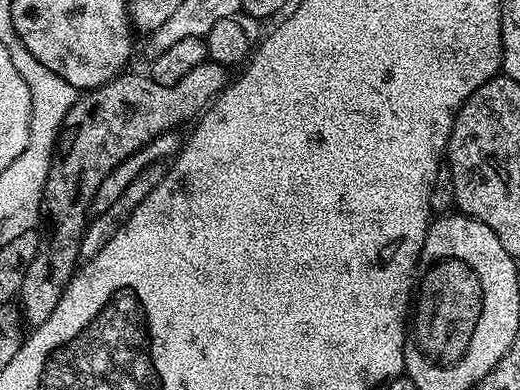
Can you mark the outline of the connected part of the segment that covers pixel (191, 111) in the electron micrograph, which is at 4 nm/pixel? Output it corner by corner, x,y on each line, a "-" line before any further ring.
207,62
184,74
184,78
172,86
160,86
146,74
123,74
104,86
79,95
62,120
62,131
58,134
46,185
42,188
40,216
44,224
46,220
46,232
41,233
42,245
36,258
32,258
32,266
28,266
28,274
24,274
22,283
20,316
25,323
26,320
30,323
31,329
39,328
52,318
52,310
60,306
60,298
64,298
64,290
68,290
70,279
79,267
78,247
100,182
104,182
117,164
141,150
149,140
201,117
226,87
226,72
227,65

